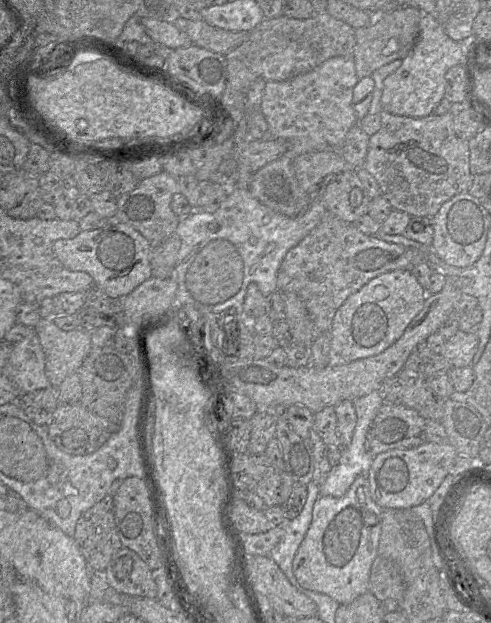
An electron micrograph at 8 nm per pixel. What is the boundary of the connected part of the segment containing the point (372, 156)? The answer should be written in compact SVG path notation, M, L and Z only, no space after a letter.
M380 112L381 127L369 136L368 149L362 168L377 181L381 195L393 207L410 216L433 217L442 204L453 196L467 193L473 176L469 168L469 147L467 141L459 139L453 129L454 113L428 115L421 118L403 117Z

